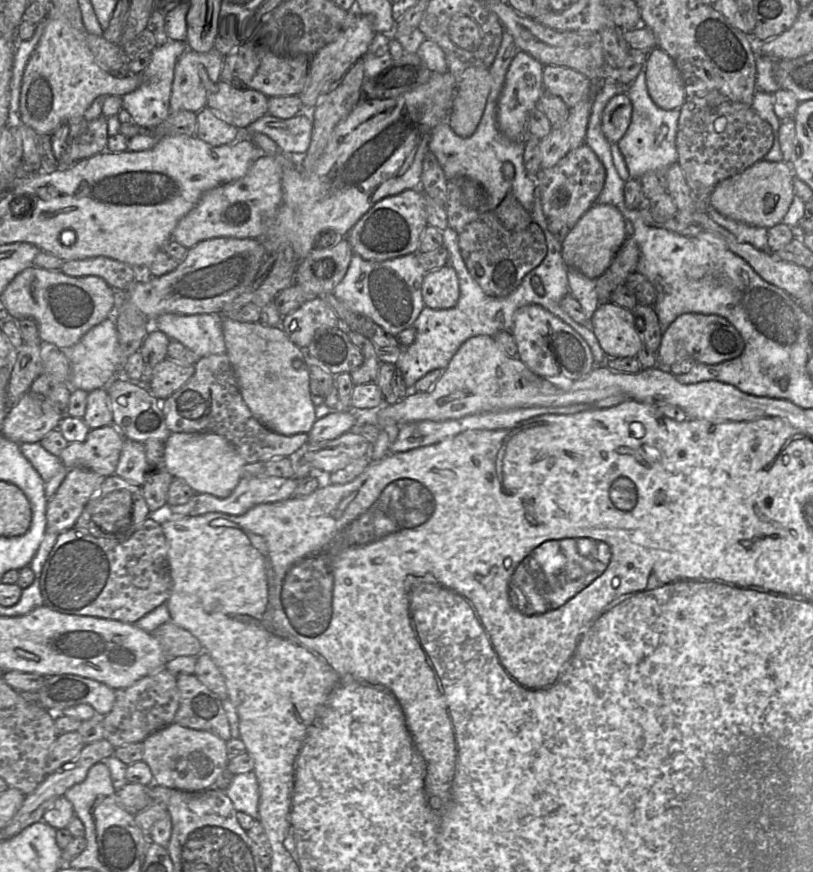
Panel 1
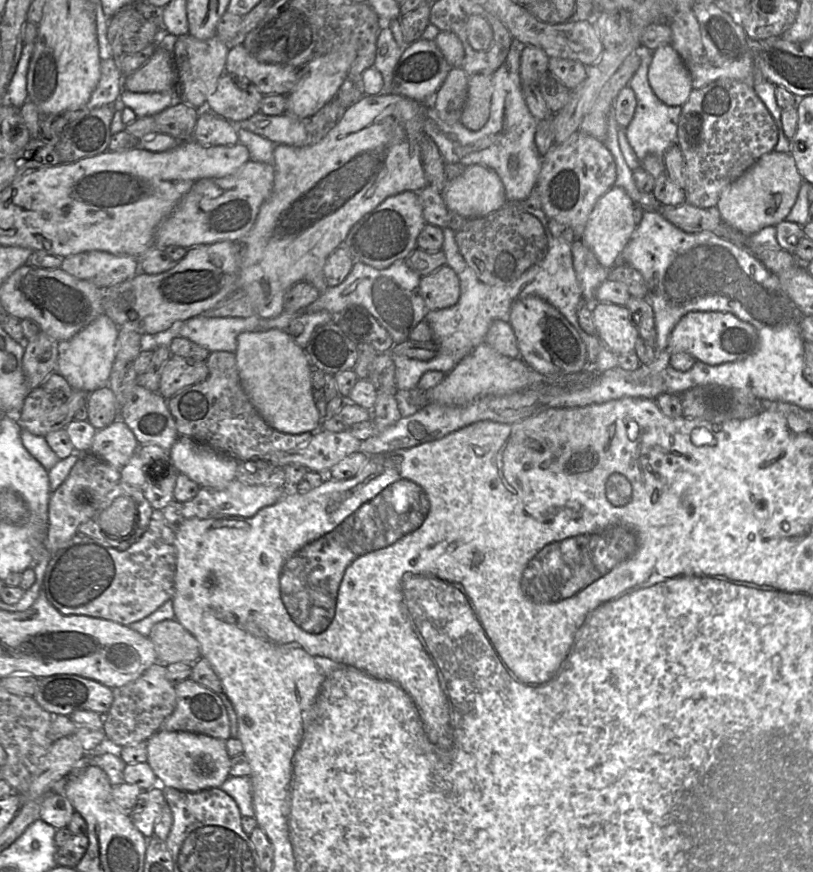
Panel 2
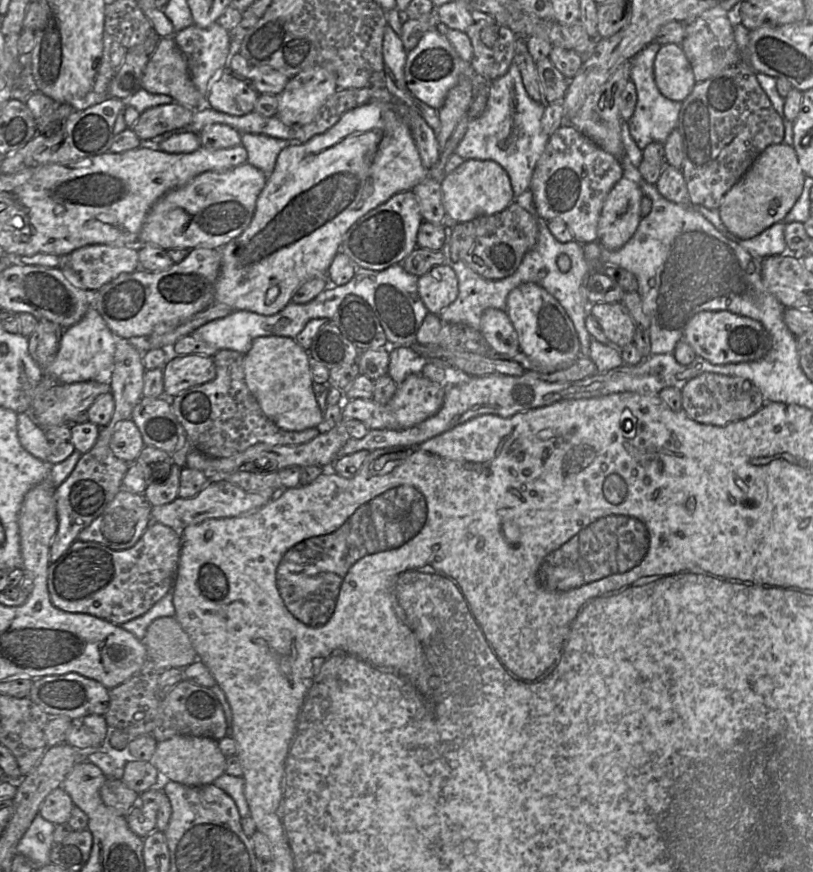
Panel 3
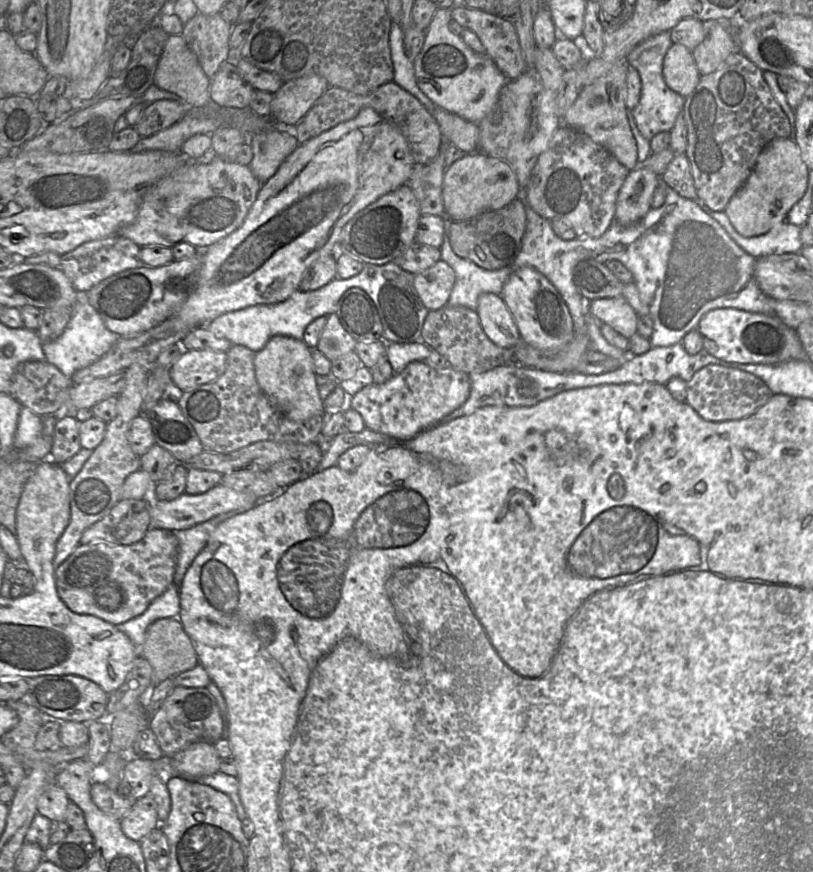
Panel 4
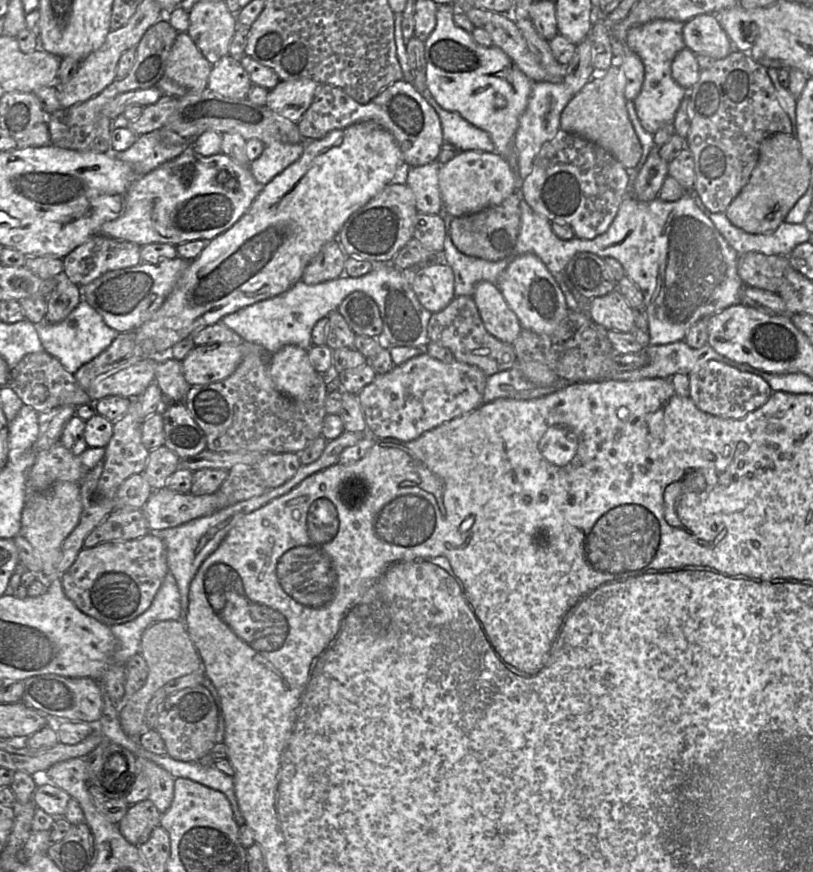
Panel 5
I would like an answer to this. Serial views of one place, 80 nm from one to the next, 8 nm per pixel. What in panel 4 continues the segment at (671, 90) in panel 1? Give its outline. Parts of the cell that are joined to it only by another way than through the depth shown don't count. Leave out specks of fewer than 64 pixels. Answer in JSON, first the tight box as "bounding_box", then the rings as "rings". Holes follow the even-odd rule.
{"bounding_box":[663,44,700,98],"rings":[[[672,44],[663,60],[663,78],[667,86],[684,98],[700,81],[692,51],[681,44]]]}

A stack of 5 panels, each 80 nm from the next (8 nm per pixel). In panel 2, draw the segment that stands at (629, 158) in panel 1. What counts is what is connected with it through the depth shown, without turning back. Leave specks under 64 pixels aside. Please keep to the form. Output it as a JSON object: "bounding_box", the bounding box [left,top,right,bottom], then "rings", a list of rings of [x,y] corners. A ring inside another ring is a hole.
{"bounding_box":[626,51,682,161],"rings":[[[641,51],[640,66],[628,85],[635,93],[637,104],[634,117],[626,128],[626,136],[640,161],[650,153],[664,155],[668,148],[677,143],[678,123],[682,109],[680,106],[667,106],[653,92],[648,81],[651,61],[652,52]]]}

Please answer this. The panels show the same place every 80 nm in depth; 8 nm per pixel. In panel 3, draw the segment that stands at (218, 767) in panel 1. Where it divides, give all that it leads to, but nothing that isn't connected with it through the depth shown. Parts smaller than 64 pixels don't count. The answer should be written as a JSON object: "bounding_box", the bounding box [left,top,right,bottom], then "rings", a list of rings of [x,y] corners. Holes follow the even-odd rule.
{"bounding_box":[150,736,226,786],"rings":[[[174,736],[158,742],[150,762],[157,768],[163,780],[187,786],[213,784],[226,770],[226,757],[221,752],[218,741],[207,737]]]}

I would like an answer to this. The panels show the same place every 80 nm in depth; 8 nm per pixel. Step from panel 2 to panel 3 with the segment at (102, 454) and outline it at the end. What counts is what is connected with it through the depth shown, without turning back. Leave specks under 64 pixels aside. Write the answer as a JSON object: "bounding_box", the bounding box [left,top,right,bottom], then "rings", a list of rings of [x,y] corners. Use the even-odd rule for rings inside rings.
{"bounding_box":[110,419,144,463],"rings":[[[131,419],[116,425],[110,440],[110,448],[117,458],[133,463],[144,446],[141,433]]]}

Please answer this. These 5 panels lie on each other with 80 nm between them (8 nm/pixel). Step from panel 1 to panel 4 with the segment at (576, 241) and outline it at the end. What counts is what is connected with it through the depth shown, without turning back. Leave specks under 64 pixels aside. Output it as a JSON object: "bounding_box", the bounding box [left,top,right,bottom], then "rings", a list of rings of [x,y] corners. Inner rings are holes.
{"bounding_box":[614,167,660,226],"rings":[[[648,167],[630,171],[617,195],[614,222],[627,226],[642,219],[651,208],[658,185],[660,177]]]}

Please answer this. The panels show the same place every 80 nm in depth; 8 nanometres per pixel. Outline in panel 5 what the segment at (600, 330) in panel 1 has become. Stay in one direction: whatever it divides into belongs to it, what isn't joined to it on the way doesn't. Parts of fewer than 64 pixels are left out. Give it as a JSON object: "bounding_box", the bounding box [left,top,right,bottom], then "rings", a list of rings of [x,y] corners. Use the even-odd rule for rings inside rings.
{"bounding_box":[588,288,634,333],"rings":[[[617,288],[590,299],[588,316],[607,331],[628,333],[634,328],[633,309]]]}

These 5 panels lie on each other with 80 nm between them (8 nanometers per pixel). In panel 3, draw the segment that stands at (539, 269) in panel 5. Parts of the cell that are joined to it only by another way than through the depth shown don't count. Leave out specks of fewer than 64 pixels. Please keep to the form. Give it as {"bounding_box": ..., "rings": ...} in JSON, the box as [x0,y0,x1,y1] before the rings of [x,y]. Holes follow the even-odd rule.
{"bounding_box":[506,283,580,372],"rings":[[[523,283],[507,296],[506,311],[517,332],[520,351],[545,372],[563,369],[580,356],[574,325],[561,304],[535,283]]]}

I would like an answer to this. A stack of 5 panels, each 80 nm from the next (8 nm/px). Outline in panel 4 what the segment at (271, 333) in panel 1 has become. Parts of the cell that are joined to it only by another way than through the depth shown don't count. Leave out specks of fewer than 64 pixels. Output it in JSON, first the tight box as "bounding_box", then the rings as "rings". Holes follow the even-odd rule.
{"bounding_box":[254,336,326,421],"rings":[[[274,336],[254,358],[257,383],[270,403],[288,419],[303,421],[326,412],[318,394],[316,374],[311,352],[302,340],[286,336]]]}

